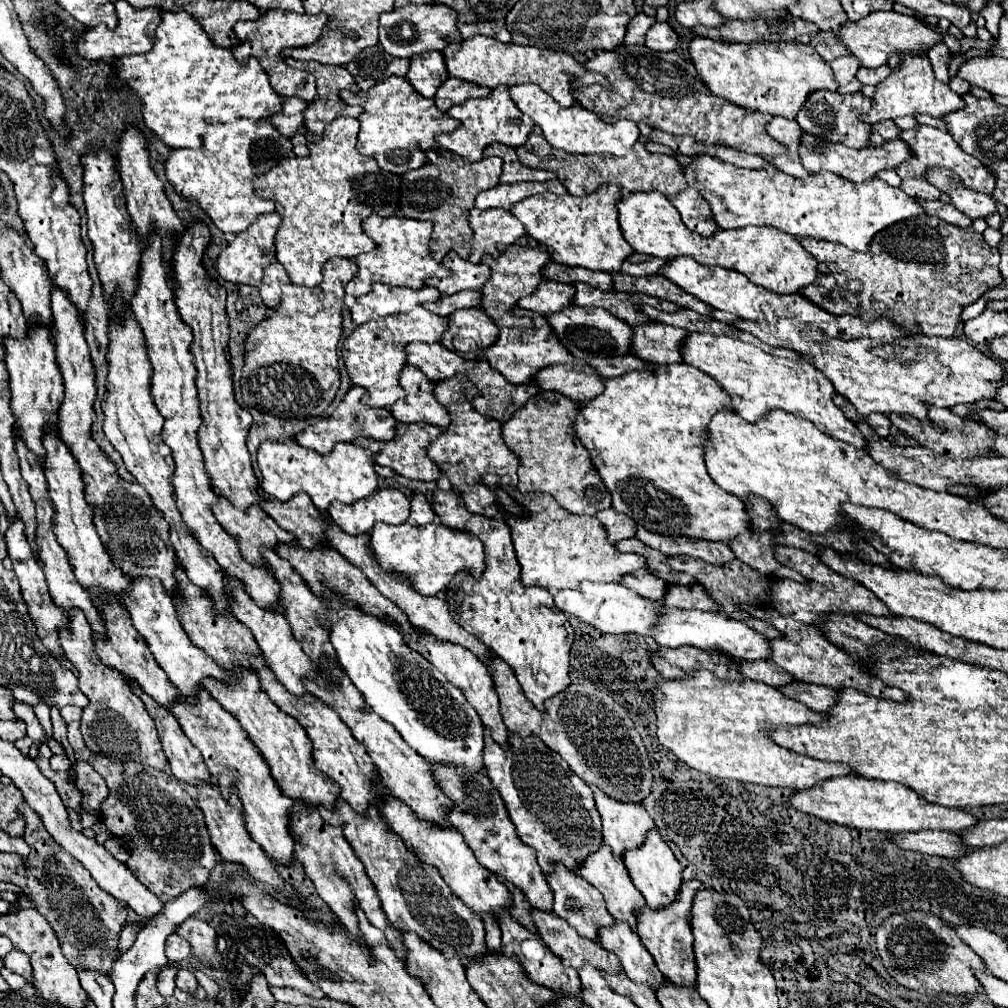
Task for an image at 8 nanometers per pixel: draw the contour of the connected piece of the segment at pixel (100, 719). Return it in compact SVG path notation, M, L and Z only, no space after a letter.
M74 607L72 611L68 611L68 619L70 619L70 627L60 629L58 635L60 635L60 645L64 651L64 657L72 663L72 667L80 679L80 691L90 699L90 707L84 709L82 727L80 727L86 745L92 751L102 753L110 759L138 761L142 765L164 769L166 755L162 751L154 721L146 713L142 699L132 693L130 685L126 683L126 679L120 671L116 671L114 667L108 667L100 661L100 657L94 651L94 643L90 637L92 631L86 621L86 615Z

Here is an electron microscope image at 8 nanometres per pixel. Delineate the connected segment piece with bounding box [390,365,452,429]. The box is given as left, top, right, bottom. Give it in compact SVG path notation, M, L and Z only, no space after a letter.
M404 367L400 385L408 391L408 395L390 407L398 423L428 423L442 429L452 423L448 409L444 409L444 405L434 397L436 383L418 371L418 367Z

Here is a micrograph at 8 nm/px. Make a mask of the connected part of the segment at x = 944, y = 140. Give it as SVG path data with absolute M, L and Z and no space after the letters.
M916 125L914 129L908 129L908 131L902 133L902 141L906 141L912 147L912 151L914 151L914 157L908 163L902 163L896 169L896 173L902 179L924 179L926 171L930 167L946 167L946 169L954 171L960 177L960 183L964 187L980 191L980 193L986 193L986 195L994 193L996 175L992 173L992 169L984 167L976 157L964 153L962 147L952 139L952 135L948 131L940 131L940 129L934 129L934 127L928 127L928 125Z

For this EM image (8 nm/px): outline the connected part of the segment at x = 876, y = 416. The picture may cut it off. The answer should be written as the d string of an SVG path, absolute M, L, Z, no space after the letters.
M872 413L872 415L868 415L868 417L866 417L866 423L868 423L870 427L874 427L876 433L882 435L882 437L888 437L890 427L892 427L890 419L888 419L886 415L880 415L880 413Z

